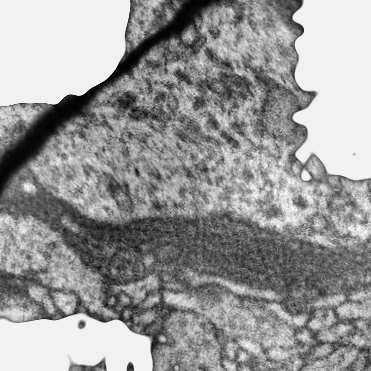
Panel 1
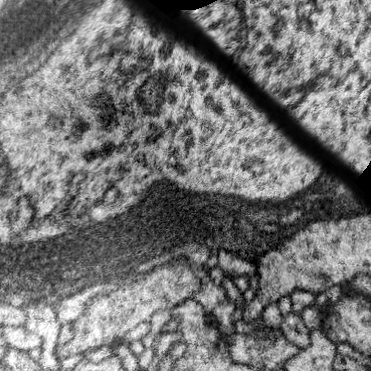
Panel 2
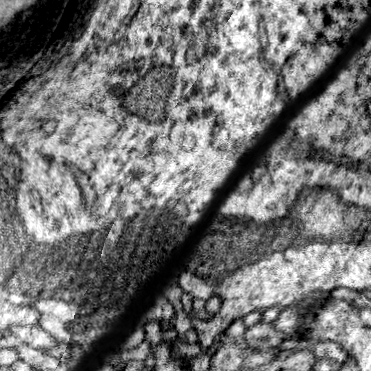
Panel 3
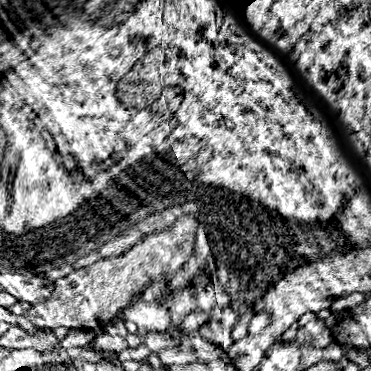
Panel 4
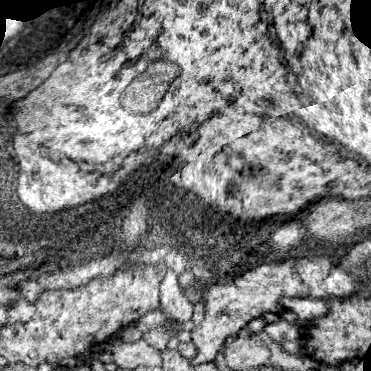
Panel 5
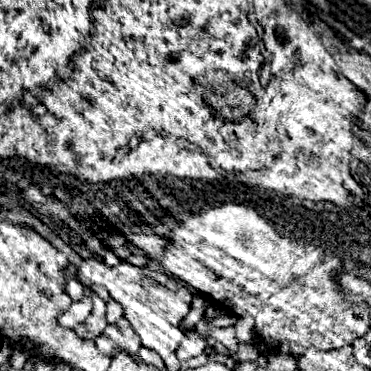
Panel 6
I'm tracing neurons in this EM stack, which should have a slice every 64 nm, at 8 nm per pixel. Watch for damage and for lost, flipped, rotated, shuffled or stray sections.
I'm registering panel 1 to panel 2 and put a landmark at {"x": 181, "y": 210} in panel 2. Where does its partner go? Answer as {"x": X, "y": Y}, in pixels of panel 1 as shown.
{"x": 201, "y": 225}

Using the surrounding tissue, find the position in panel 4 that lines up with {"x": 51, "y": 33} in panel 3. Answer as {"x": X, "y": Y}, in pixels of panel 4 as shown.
{"x": 27, "y": 20}

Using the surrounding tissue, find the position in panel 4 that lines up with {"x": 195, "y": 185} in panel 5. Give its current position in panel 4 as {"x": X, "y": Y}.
{"x": 236, "y": 175}

